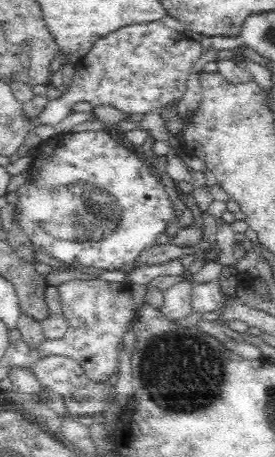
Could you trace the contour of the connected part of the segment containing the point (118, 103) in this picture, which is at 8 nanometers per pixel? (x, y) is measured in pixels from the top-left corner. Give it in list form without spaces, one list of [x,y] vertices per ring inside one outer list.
[[[160,21],[145,24],[129,24],[119,28],[105,38],[99,38],[90,52],[76,61],[72,83],[66,93],[57,100],[51,100],[35,119],[35,123],[55,126],[73,112],[73,105],[79,101],[90,102],[93,106],[113,105],[115,108],[131,113],[147,113],[161,110],[171,102],[177,102],[185,92],[193,64],[200,60],[203,47],[201,43],[185,36],[185,32],[175,31]]]

